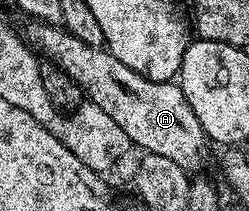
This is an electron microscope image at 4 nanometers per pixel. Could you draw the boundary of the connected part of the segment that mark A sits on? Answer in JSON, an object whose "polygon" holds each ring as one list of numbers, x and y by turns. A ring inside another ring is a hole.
{"polygon":[[30,20,24,29,27,43,45,61,54,62,82,89,89,101,95,102,130,137,139,151,164,156,180,164,187,172,194,172,206,154,208,139,196,112,188,104,181,85,177,81,153,82,137,74,128,64,116,60,116,56,102,46,89,46,84,40,76,40,61,25]]}

